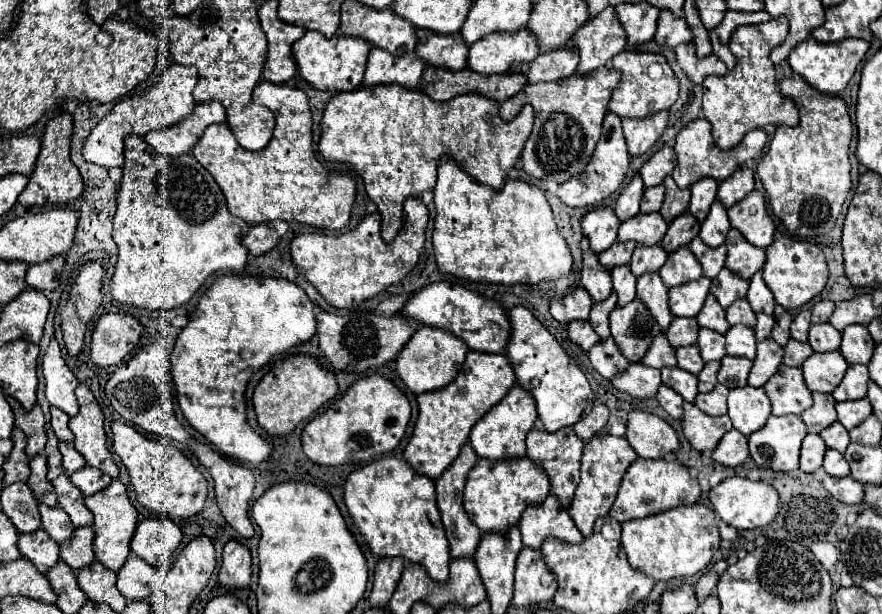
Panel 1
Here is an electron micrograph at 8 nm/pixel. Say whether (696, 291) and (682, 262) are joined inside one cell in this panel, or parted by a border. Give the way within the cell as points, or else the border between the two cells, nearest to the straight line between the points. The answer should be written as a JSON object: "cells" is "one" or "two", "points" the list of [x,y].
{"cells":"two","points":[[669,289],[683,287],[685,284],[694,282],[695,280],[699,280],[699,278],[704,275]]}

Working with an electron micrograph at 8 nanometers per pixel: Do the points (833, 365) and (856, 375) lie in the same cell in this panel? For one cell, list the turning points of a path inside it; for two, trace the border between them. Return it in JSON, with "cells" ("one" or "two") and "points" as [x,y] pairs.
{"cells":"two","points":[[832,393],[835,391],[835,388],[839,386],[841,380],[843,380],[843,378],[845,377],[845,372],[847,371],[847,368],[850,365]]}

